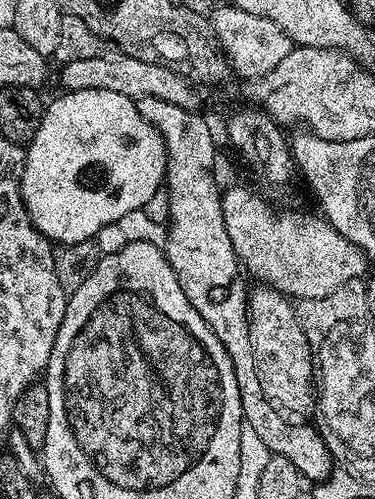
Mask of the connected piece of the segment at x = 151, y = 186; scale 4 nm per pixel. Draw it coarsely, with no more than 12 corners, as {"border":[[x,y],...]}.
{"border":[[65,91],[21,198],[54,243],[96,238],[166,184],[132,97]]}

